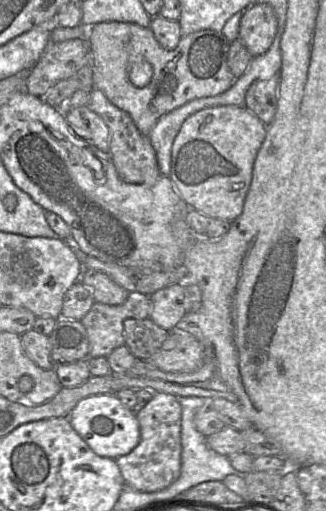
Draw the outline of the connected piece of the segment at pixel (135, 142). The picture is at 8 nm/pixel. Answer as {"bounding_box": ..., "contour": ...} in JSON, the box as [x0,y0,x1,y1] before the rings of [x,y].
{"bounding_box":[87,89,161,185],"contour":[[[93,89],[90,92],[87,107],[97,113],[109,128],[109,153],[118,176],[127,183],[154,185],[161,173],[149,136],[143,135],[136,127],[131,116],[113,105],[101,90]]]}

